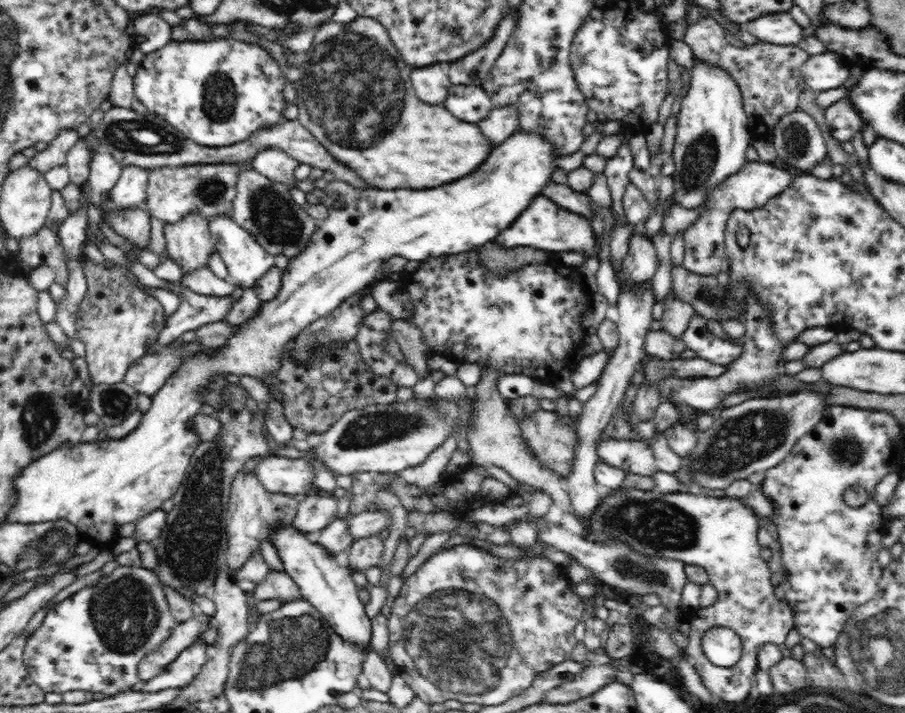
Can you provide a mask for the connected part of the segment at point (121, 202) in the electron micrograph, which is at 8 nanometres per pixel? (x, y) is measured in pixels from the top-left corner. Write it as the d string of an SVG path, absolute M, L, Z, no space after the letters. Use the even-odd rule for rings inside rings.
M134 165L121 167L121 169L120 178L109 191L110 199L118 209L122 210L142 206L146 200L150 170Z

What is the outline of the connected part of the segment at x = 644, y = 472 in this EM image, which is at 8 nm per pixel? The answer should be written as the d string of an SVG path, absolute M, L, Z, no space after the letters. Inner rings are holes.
M639 437L626 440L600 441L596 450L600 461L640 476L652 476L657 471L654 451L648 441Z

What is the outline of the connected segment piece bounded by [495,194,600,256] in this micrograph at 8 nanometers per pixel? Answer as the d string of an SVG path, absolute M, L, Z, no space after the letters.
M540 194L521 212L520 216L495 238L495 243L502 248L532 246L538 250L555 253L560 251L580 251L592 256L600 251L600 239L596 239L590 226L590 219L579 213L569 211L556 204L552 199Z

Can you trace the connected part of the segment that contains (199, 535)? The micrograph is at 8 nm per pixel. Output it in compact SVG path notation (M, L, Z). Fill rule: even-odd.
M230 382L224 391L224 404L220 410L215 410L214 417L221 424L219 435L210 442L200 442L194 449L188 470L183 477L179 491L173 496L174 506L167 512L166 524L161 535L149 542L156 549L158 564L155 575L161 583L168 585L176 591L187 596L189 600L193 594L210 597L214 594L214 583L218 570L226 561L228 535L225 530L227 525L226 513L228 510L228 497L231 494L232 481L238 472L243 469L246 461L251 458L262 458L274 455L266 442L268 427L262 423L262 415L253 416L246 406L249 393L240 385L231 385Z

